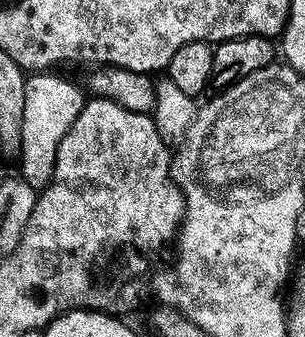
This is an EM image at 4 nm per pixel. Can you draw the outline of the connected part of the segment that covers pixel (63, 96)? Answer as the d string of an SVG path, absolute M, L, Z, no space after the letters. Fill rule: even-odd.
M53 72L34 74L26 81L27 112L24 116L25 140L23 143L23 159L25 158L24 177L30 180L45 177L52 179L53 170L57 166L57 149L61 141L69 135L71 128L79 120L87 105L86 95L73 82L65 78L56 78Z

